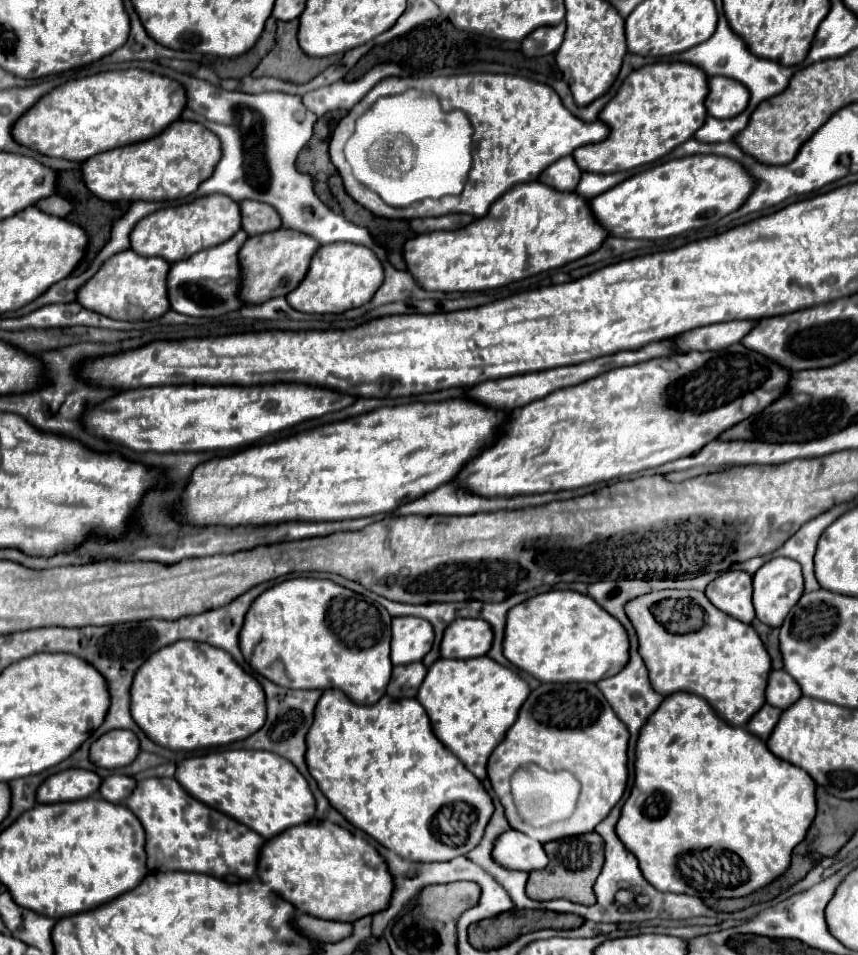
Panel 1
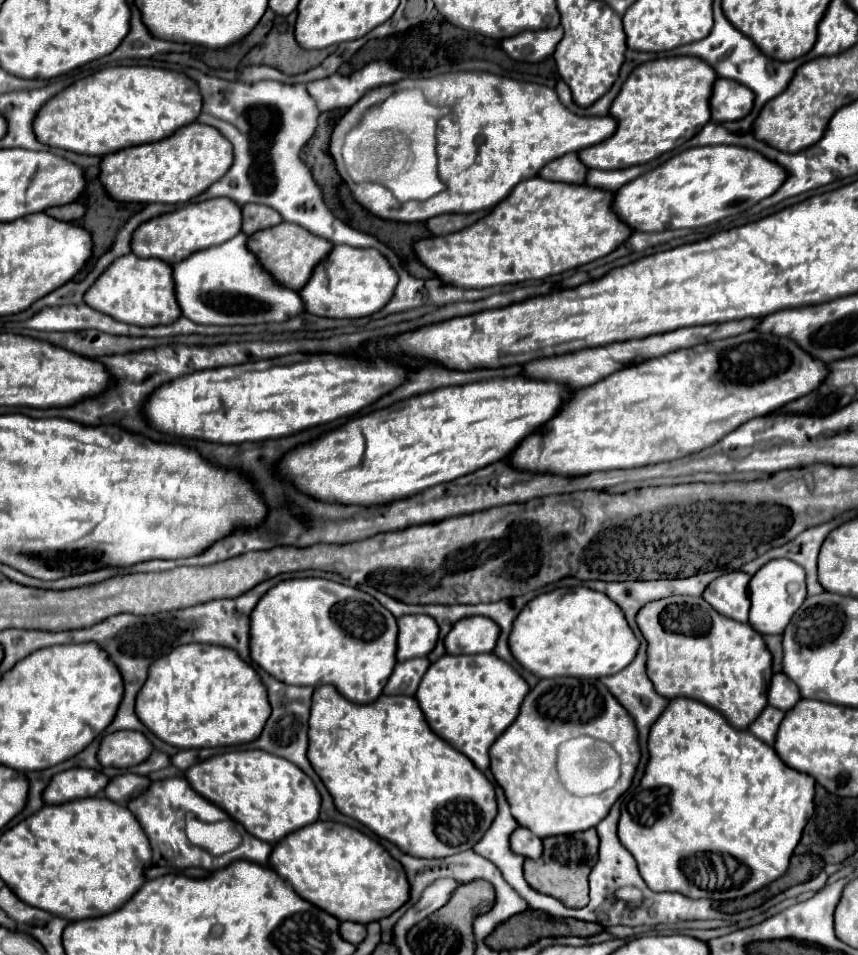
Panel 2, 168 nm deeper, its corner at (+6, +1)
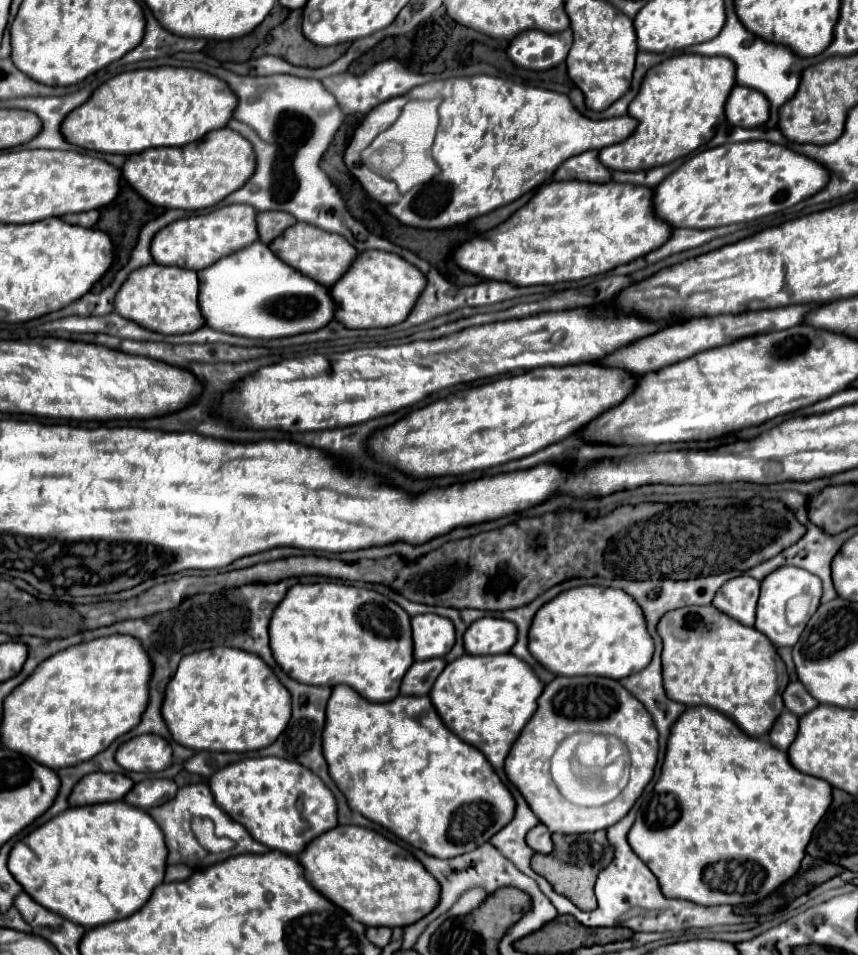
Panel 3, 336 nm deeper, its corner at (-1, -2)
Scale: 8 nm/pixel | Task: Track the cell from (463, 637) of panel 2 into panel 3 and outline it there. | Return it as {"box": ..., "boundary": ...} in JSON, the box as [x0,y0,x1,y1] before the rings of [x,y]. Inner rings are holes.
{"box":[464,617,518,655],"boundary":[[[482,617],[474,621],[466,635],[464,647],[466,653],[488,655],[488,653],[508,653],[518,637],[518,629],[512,621],[500,617]]]}

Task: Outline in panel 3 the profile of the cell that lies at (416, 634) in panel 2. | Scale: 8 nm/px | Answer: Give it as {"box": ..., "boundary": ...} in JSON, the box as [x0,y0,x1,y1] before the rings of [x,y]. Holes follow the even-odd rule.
{"box":[412,613,456,661],"boundary":[[[432,613],[412,617],[412,637],[416,661],[444,657],[456,643],[452,621]]]}

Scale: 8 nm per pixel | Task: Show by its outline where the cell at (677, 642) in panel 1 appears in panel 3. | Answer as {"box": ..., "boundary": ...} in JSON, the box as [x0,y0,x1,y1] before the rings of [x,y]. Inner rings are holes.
{"box":[658,605,788,737],"boundary":[[[712,605],[706,607],[682,607],[678,611],[666,613],[658,623],[658,633],[662,637],[664,649],[662,649],[662,675],[664,675],[664,689],[670,699],[676,699],[682,705],[694,707],[694,705],[706,705],[716,711],[722,711],[742,731],[746,731],[752,737],[766,735],[778,715],[784,709],[782,693],[788,685],[788,675],[782,659],[776,653],[776,647],[754,627],[746,627],[726,613],[718,611]]]}

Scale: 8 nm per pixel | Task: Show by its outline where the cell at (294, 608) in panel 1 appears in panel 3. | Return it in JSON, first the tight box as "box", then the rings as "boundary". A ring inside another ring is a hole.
{"box":[270,583,414,701],"boundary":[[[342,583],[294,585],[274,611],[270,621],[270,647],[276,663],[292,677],[308,685],[350,685],[368,701],[390,701],[398,695],[402,677],[414,663],[410,615],[390,597]]]}

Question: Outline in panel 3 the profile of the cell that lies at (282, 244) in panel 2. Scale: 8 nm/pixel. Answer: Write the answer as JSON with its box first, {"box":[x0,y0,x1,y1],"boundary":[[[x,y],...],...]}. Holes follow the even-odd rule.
{"box":[270,223,358,287],"boundary":[[[296,223],[294,227],[286,229],[284,235],[280,235],[278,239],[274,239],[270,243],[270,249],[290,267],[298,269],[300,273],[316,279],[318,283],[332,287],[354,263],[358,251],[338,233],[328,233],[322,231],[310,223]]]}

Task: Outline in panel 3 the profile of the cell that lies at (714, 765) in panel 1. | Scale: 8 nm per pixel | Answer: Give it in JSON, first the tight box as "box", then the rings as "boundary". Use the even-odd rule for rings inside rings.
{"box":[628,707,832,905],"boundary":[[[688,707],[682,713],[682,719],[678,719],[678,723],[674,723],[674,731],[670,733],[670,743],[666,747],[662,775],[654,787],[654,793],[656,795],[650,801],[646,813],[640,815],[640,819],[636,819],[636,823],[632,825],[630,833],[628,833],[628,843],[630,843],[632,851],[658,877],[660,889],[666,897],[686,899],[696,905],[724,905],[724,903],[740,905],[740,903],[756,903],[756,901],[762,901],[764,897],[768,897],[780,883],[784,883],[792,875],[796,875],[796,871],[800,869],[800,861],[806,855],[806,845],[812,839],[812,831],[832,803],[832,785],[830,783],[826,783],[818,777],[800,773],[798,769],[794,769],[790,765],[788,755],[784,751],[778,751],[768,741],[746,735],[730,717],[726,717],[724,713],[710,709],[710,707]]]}

